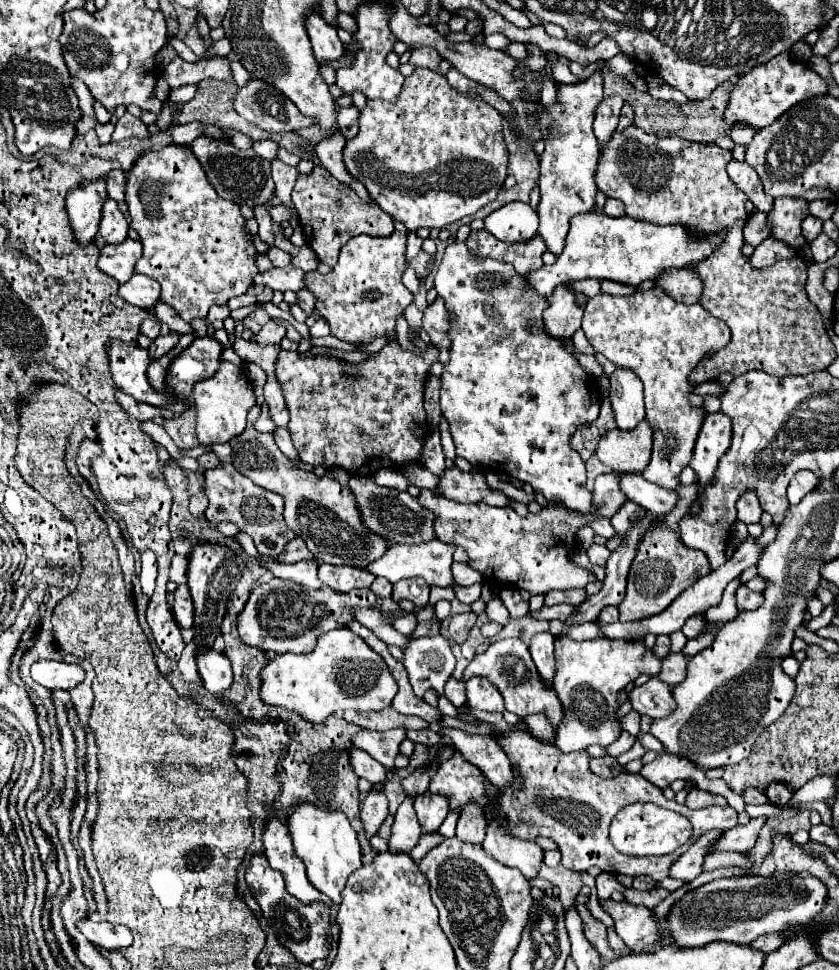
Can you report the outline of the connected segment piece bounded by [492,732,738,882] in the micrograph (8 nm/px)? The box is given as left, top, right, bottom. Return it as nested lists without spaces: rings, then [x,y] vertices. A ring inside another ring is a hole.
[[[510,732],[500,738],[496,738],[498,744],[508,754],[510,762],[520,766],[522,780],[514,780],[512,788],[500,792],[500,808],[492,806],[492,816],[500,820],[504,828],[508,828],[510,834],[516,834],[516,838],[534,840],[536,836],[552,838],[560,852],[562,852],[562,864],[570,870],[588,870],[590,866],[598,866],[604,872],[612,874],[628,874],[628,876],[650,876],[654,882],[660,882],[668,878],[670,866],[684,854],[684,850],[674,850],[668,856],[656,856],[656,858],[632,858],[620,854],[610,838],[608,838],[608,826],[612,818],[618,814],[620,808],[634,804],[634,802],[654,802],[662,808],[674,810],[682,816],[686,816],[692,826],[694,834],[686,846],[696,842],[704,832],[718,828],[718,830],[730,830],[738,824],[736,810],[730,806],[708,806],[700,810],[690,810],[676,800],[666,800],[662,790],[642,778],[640,774],[628,774],[620,772],[616,778],[600,778],[596,776],[590,766],[590,754],[586,750],[564,754],[558,746],[544,746],[544,742],[536,742],[534,738],[524,736],[522,732]],[[500,812],[506,814],[506,818],[500,816]]]

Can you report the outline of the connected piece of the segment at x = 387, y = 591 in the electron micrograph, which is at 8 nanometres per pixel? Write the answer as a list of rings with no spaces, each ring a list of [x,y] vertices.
[[[376,578],[370,588],[380,598],[390,598],[390,594],[392,594],[392,584],[386,578]]]

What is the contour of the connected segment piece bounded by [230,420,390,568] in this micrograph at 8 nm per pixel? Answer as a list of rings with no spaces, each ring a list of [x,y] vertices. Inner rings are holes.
[[[250,420],[246,432],[240,438],[234,438],[230,444],[234,448],[232,464],[236,466],[236,470],[240,470],[258,486],[276,492],[286,500],[284,510],[286,526],[306,542],[308,550],[320,562],[334,566],[368,568],[370,562],[384,556],[390,542],[366,528],[366,524],[360,518],[356,496],[350,492],[348,486],[338,484],[330,474],[318,478],[312,472],[296,468],[294,462],[290,458],[284,458],[284,454],[276,446],[274,434],[258,432],[254,428],[254,420]],[[242,446],[244,446],[244,458],[242,458]]]

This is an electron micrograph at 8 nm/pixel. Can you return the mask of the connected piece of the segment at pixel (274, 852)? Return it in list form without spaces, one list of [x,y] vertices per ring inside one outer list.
[[[270,818],[266,822],[266,828],[264,828],[264,854],[266,854],[268,862],[270,862],[270,866],[284,874],[286,890],[292,896],[296,896],[302,904],[324,902],[324,904],[332,906],[332,900],[328,896],[320,894],[308,882],[306,866],[294,852],[288,828],[286,828],[286,824],[282,824],[276,818]]]

